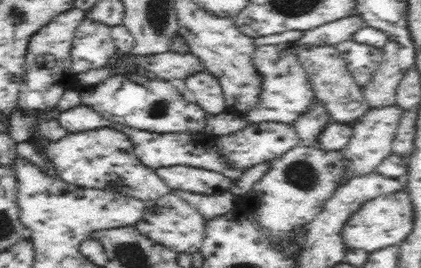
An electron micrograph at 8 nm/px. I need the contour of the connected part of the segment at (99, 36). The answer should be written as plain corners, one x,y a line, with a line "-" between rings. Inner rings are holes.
87,17
77,27
69,59
75,74
106,67
109,58
119,53
110,29

